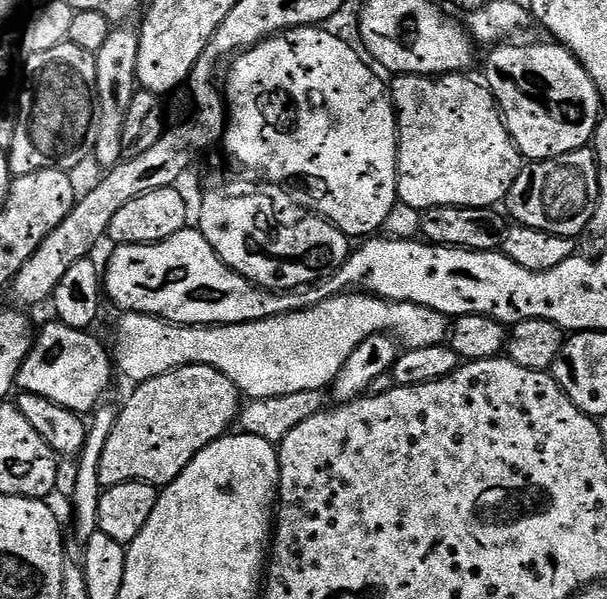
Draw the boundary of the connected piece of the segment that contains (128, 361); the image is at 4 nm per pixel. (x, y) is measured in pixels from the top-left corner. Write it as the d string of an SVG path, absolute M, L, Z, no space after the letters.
M346 293L334 295L306 311L293 311L290 315L280 315L270 319L257 319L253 323L230 323L211 327L179 327L156 319L150 315L140 315L134 311L124 312L117 323L117 348L111 355L115 367L136 385L151 377L159 377L177 367L187 365L211 365L219 369L237 386L242 396L250 400L283 397L285 394L321 391L328 388L333 378L343 369L347 357L355 353L357 346L367 337L388 333L396 337L406 348L426 347L436 343L445 343L450 320L426 307L414 303L392 303L390 299L377 299L374 295Z

